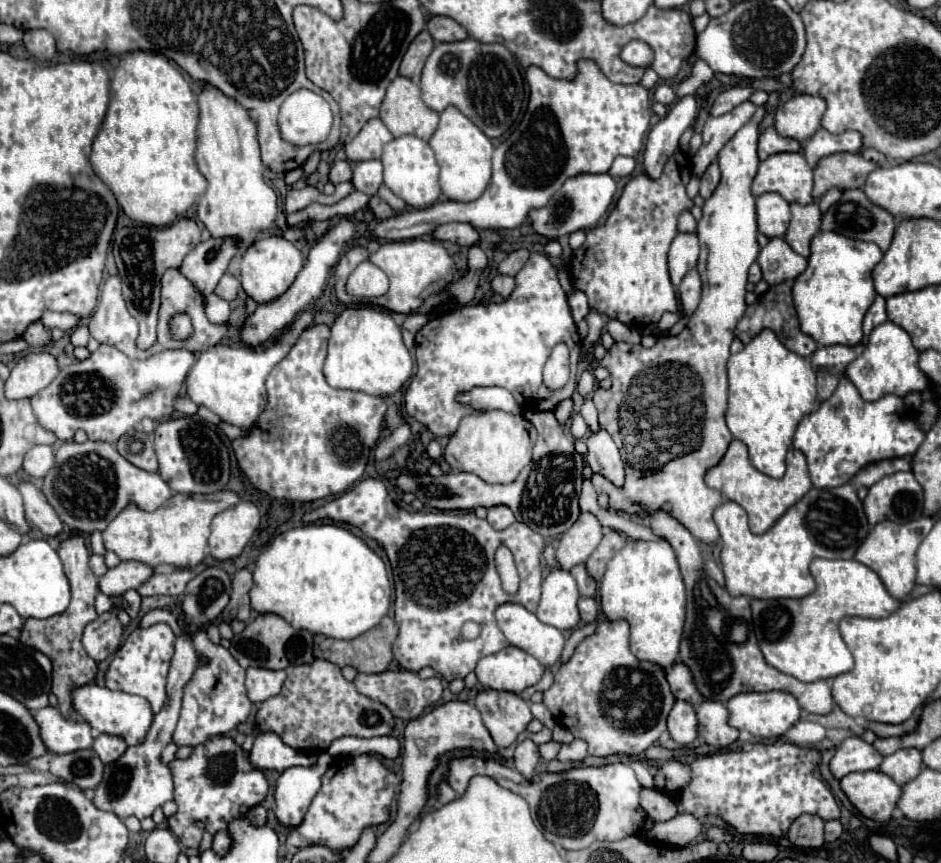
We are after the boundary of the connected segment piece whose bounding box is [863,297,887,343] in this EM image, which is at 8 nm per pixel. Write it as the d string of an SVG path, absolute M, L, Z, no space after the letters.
M877 297L875 301L873 301L873 305L869 307L869 311L867 311L867 315L865 315L865 321L863 321L863 343L867 343L867 339L869 339L869 333L877 327L877 325L881 325L881 323L885 323L887 321L887 313L885 313L885 299L883 297Z

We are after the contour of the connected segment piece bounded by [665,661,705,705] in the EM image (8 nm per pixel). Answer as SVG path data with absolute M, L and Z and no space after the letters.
M677 661L671 667L667 667L665 677L671 685L671 693L675 693L675 699L687 701L691 705L705 699L705 697L699 697L699 689L695 689L695 677L691 677L691 669L687 669L683 661Z

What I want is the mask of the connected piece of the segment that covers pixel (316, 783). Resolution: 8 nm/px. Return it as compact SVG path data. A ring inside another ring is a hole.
M321 755L317 765L311 767L289 767L277 779L275 789L275 815L287 829L297 829L321 787L321 775L329 767L331 757Z

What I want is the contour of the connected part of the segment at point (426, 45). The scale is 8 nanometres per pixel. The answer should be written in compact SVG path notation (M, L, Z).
M423 29L423 31L413 39L413 43L409 45L409 49L407 49L407 53L405 53L403 61L401 61L399 75L407 77L407 79L411 79L411 81L415 81L415 83L419 83L419 79L421 79L421 69L423 69L425 59L429 57L431 51L433 51L433 39L431 39L429 31Z

